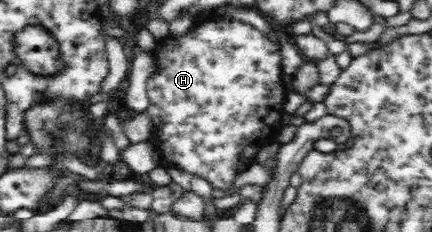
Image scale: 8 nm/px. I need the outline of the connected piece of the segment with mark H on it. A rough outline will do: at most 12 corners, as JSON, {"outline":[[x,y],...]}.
{"outline":[[232,16],[155,41],[157,167],[229,190],[277,143],[280,45]]}

